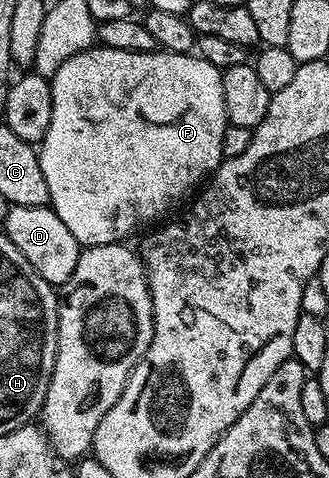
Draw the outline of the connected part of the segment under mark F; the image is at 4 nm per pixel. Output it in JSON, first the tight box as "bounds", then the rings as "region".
{"bounds":[38,45,228,247],"region":[[[107,45],[93,48],[85,47],[78,54],[72,55],[66,62],[61,63],[59,69],[54,73],[50,81],[52,123],[38,149],[40,167],[44,171],[44,183],[48,183],[49,208],[53,209],[56,215],[60,215],[64,227],[68,227],[68,231],[72,231],[72,235],[76,235],[78,244],[82,247],[116,245],[125,242],[130,239],[126,237],[132,236],[137,229],[145,230],[170,215],[165,215],[165,213],[172,212],[182,200],[185,202],[222,164],[224,160],[222,144],[224,143],[224,131],[228,124],[224,87],[222,86],[223,70],[212,67],[212,63],[208,63],[204,58],[189,53],[168,53],[165,51],[153,53],[116,51]]]}

